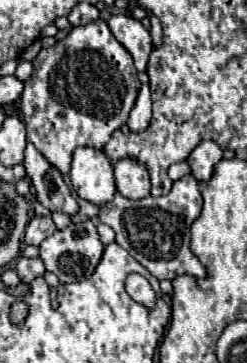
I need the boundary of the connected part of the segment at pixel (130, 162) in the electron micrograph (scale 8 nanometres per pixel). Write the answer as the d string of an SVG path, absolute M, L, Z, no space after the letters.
M124 157L114 163L116 189L126 199L142 199L150 195L150 175L144 163L136 157Z

